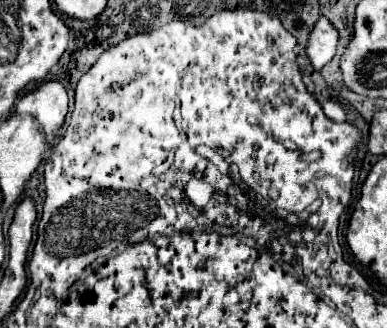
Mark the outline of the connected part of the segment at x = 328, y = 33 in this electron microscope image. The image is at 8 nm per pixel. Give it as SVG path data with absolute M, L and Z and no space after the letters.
M320 17L318 23L314 25L314 29L308 35L306 59L318 71L318 69L322 69L334 57L336 45L338 45L336 29L332 27L332 23L326 17Z

